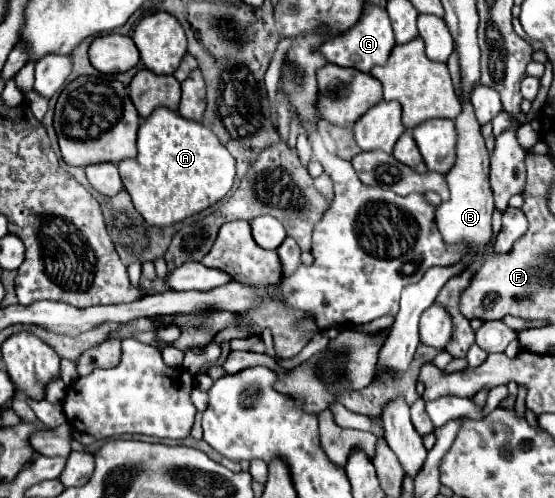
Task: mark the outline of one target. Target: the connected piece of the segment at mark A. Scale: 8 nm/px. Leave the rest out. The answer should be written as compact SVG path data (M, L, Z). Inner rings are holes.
M168 108L154 110L152 116L148 116L140 124L138 156L132 160L122 160L118 164L118 168L120 168L120 178L124 182L124 188L132 196L136 210L152 226L172 226L192 214L206 210L208 206L216 204L222 196L226 196L230 192L230 188L234 186L234 178L236 178L236 160L222 146L222 142L216 138L216 134L210 128L206 128L204 124L186 120Z

